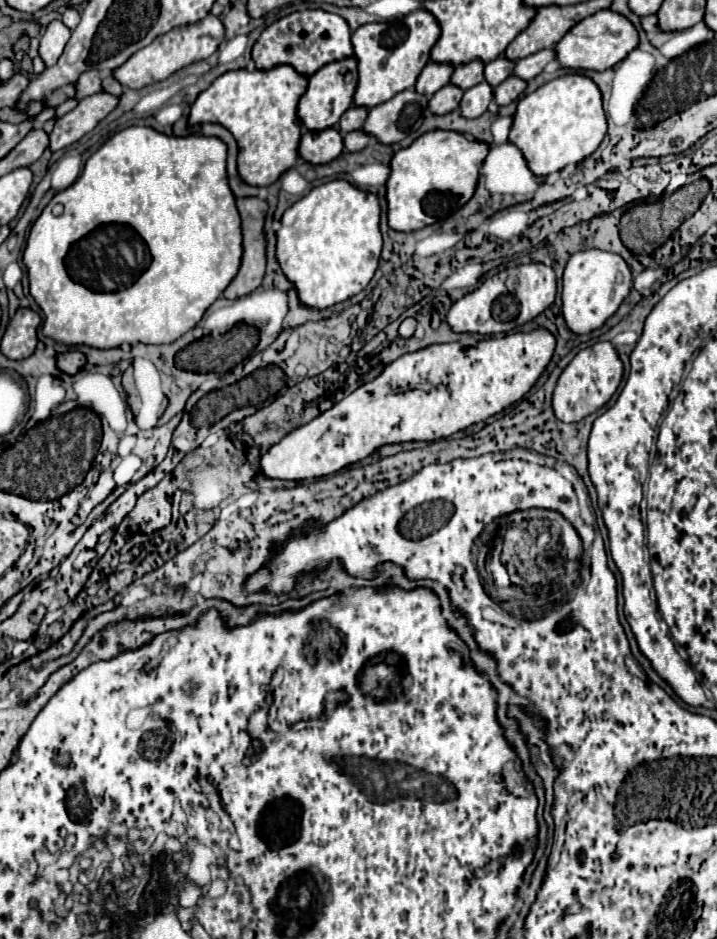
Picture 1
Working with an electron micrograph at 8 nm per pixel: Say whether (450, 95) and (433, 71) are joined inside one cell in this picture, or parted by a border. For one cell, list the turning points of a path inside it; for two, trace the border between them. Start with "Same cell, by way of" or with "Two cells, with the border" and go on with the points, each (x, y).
Two cells, with the border (428, 99), (430, 99), (430, 97), (433, 96), (433, 94), (436, 94), (439, 90), (441, 90), (443, 86), (447, 86), (447, 84), (450, 83)

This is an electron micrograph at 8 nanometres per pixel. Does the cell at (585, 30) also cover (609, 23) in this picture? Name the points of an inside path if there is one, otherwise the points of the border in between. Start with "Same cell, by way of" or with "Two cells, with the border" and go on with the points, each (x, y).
Same cell, by way of (599, 26)

